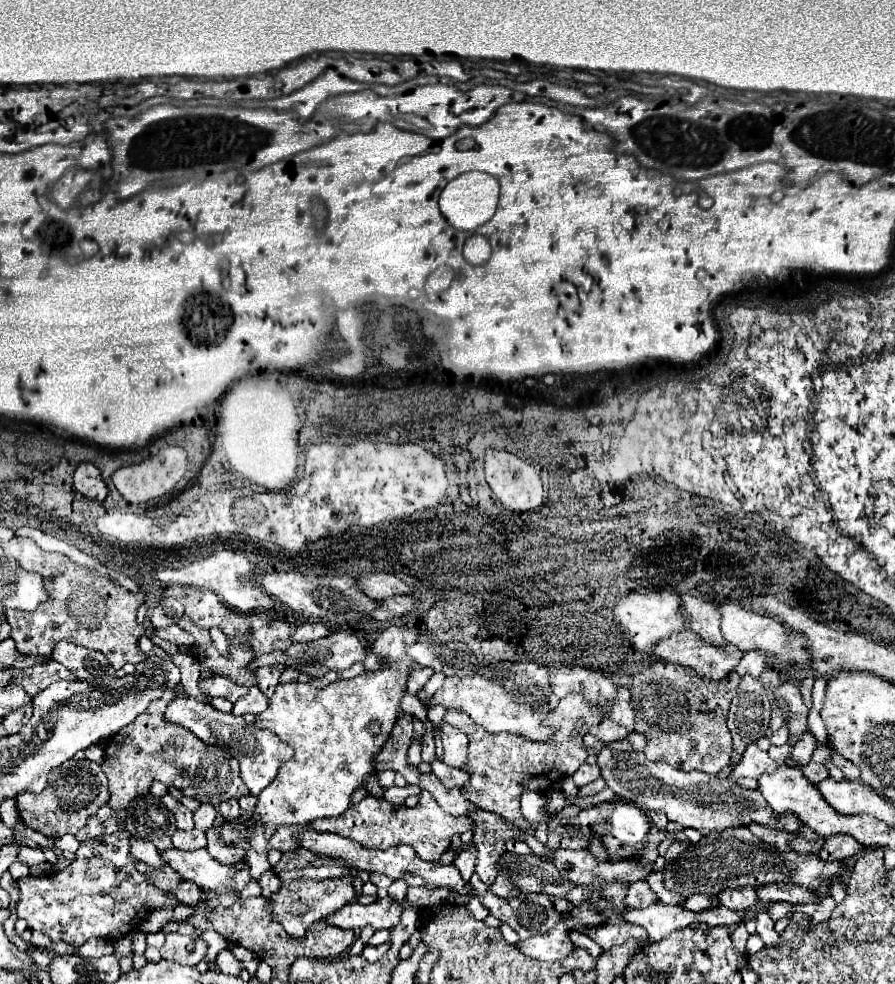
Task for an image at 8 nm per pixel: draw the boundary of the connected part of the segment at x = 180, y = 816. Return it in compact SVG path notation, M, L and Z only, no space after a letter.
M171 794L161 796L159 802L161 802L165 808L171 810L171 814L173 814L175 820L177 820L177 828L179 828L179 830L189 830L189 828L193 828L193 814L191 814L191 810L187 810L187 808L185 808L181 802L177 802Z

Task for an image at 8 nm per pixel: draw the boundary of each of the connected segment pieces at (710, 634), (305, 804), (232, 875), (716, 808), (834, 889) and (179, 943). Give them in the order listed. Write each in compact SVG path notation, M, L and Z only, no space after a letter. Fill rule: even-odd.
M689 594L681 596L681 600L687 610L689 628L709 644L719 644L719 648L727 646L727 640L721 636L719 628L719 618L721 618L719 606L701 598L693 598Z
M391 626L369 646L369 652L377 654L385 668L375 672L365 670L349 680L339 678L325 688L315 688L313 684L277 686L269 708L257 716L255 726L277 734L295 754L283 762L277 778L259 794L255 806L255 814L261 816L267 838L281 824L307 826L317 818L339 816L349 808L351 794L363 788L369 774L375 772L371 760L387 742L401 712L399 702L415 664L407 656L407 648L415 644L415 640L423 640L423 632ZM371 722L379 722L379 734L371 732Z
M171 848L169 852L163 852L163 860L185 880L195 882L199 888L215 892L241 892L249 884L249 866L245 860L241 868L237 864L223 866L209 856L207 848L199 848L193 852Z
M603 746L597 754L597 766L605 784L615 792L623 802L631 802L647 812L665 812L667 818L683 828L695 828L707 836L709 832L721 832L725 828L739 828L751 822L767 824L787 832L795 832L801 822L795 816L777 816L771 806L765 802L759 790L745 790L737 784L731 784L717 774L707 774L699 770L683 772L665 762L651 762L643 752L615 752Z
M841 876L833 878L833 882L831 882L831 886L829 886L829 896L835 898L835 902L843 902L843 900L845 900L845 896L847 896L847 886L843 884L843 878L841 878Z
M171 932L167 934L165 946L161 948L161 956L185 966L195 966L205 958L205 950L207 944L203 940L193 940L191 936ZM189 946L193 946L193 950L189 950Z

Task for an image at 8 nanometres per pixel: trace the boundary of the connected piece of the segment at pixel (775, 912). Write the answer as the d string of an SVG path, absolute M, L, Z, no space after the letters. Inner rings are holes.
M771 902L769 904L769 914L775 922L782 918L791 918L793 906L787 902Z

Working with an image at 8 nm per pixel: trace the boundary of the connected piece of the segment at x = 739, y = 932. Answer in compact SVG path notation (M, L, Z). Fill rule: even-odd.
M739 924L739 926L733 930L733 934L731 934L731 940L733 940L733 944L735 944L737 952L745 954L745 942L747 942L747 938L749 938L749 934L747 934L745 926L743 926L743 924Z

